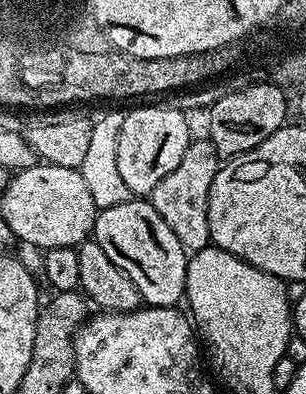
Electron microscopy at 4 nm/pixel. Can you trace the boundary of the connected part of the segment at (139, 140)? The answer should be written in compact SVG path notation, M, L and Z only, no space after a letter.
M161 102L146 104L149 104L146 108L130 107L133 109L128 109L123 118L123 130L119 130L119 175L123 177L123 182L127 182L127 190L137 198L148 197L155 190L155 186L159 186L159 182L163 182L163 178L167 178L167 174L171 174L171 170L179 166L191 139L189 120L184 111L167 110Z

